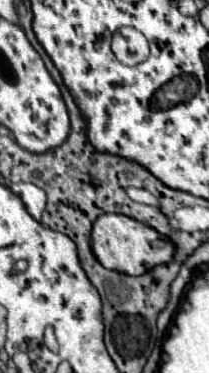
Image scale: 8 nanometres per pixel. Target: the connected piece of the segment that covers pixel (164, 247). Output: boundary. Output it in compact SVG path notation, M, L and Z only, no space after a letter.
M102 214L92 228L92 250L104 268L124 272L130 276L140 276L152 270L154 266L172 262L176 246L168 236L156 232L152 226L146 226L130 216Z

